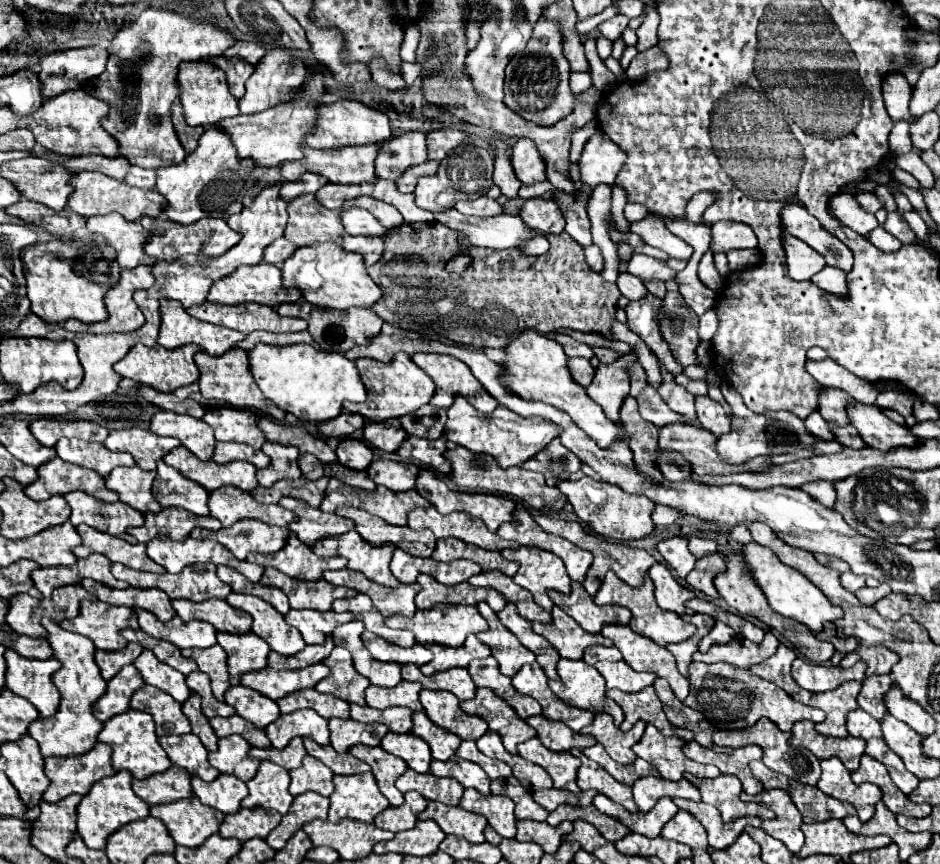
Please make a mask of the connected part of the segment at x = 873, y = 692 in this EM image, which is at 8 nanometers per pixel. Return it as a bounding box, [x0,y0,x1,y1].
[858,675,892,719]

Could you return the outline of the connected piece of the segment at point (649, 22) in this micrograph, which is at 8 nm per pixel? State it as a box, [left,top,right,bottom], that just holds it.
[636,7,658,51]

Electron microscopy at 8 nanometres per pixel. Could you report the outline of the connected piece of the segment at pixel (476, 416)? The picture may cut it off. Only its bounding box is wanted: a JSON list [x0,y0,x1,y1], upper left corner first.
[444,395,558,467]

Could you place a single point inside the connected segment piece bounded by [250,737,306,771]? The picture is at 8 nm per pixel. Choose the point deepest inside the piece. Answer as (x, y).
(291, 756)

